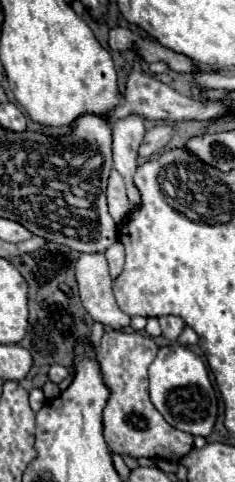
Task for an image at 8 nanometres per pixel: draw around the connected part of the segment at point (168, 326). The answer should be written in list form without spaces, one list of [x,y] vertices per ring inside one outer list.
[[[161,316],[159,324],[161,324],[163,336],[167,340],[177,340],[179,334],[183,332],[183,328],[185,328],[185,322],[179,316]]]

